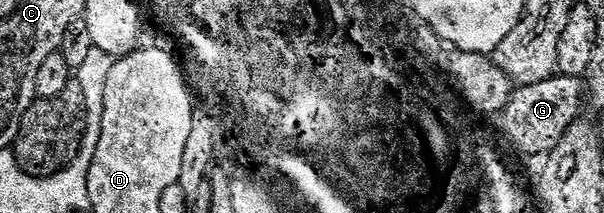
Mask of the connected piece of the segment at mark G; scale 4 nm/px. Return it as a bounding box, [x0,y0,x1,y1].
[498,74,582,159]

